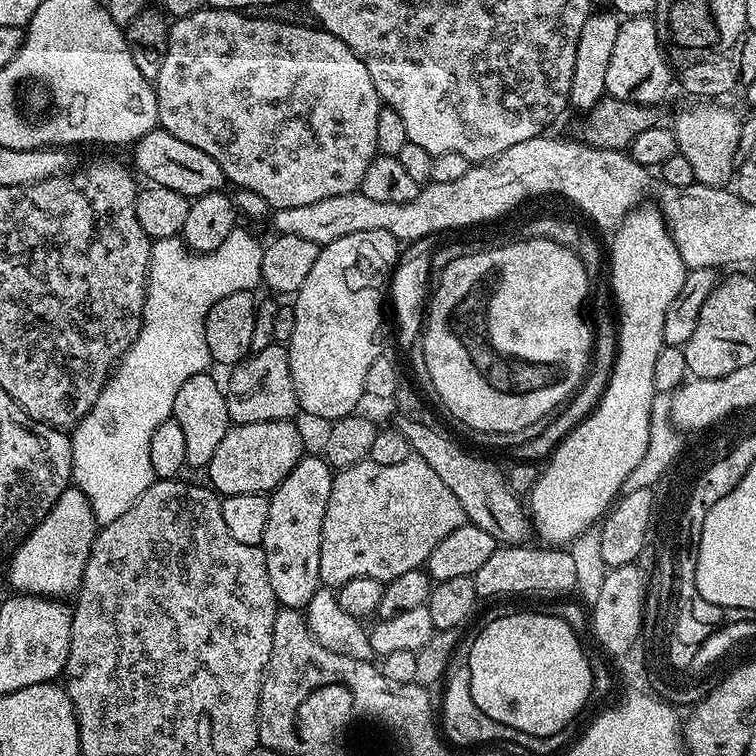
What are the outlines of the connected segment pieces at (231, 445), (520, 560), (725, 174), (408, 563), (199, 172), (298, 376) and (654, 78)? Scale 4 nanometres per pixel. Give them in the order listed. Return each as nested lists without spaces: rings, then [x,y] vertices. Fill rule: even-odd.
[[[292,420],[250,422],[229,427],[206,469],[207,483],[221,497],[234,494],[271,494],[305,455],[304,440]]]
[[[498,546],[490,558],[486,558],[485,564],[478,569],[476,575],[472,577],[476,587],[477,597],[484,596],[552,596],[548,598],[567,597],[576,587],[576,578],[574,570],[574,561],[568,550],[556,546],[551,550],[545,550],[543,547],[524,548],[528,546]]]
[[[696,106],[700,108],[692,108],[689,112],[684,112],[680,117],[677,118],[676,124],[674,123],[674,131],[676,133],[676,146],[679,152],[679,155],[684,156],[687,161],[690,162],[690,167],[694,170],[694,178],[696,179],[696,183],[705,184],[706,186],[714,186],[715,188],[722,188],[728,185],[731,185],[734,180],[734,173],[738,168],[738,155],[736,156],[736,151],[739,150],[740,144],[742,144],[741,137],[741,117],[736,117],[732,112],[726,112],[724,110],[720,110],[716,107],[718,106]]]
[[[410,455],[406,458],[406,462],[397,462],[395,466],[382,466],[369,458],[349,468],[341,468],[333,475],[330,498],[326,502],[326,518],[322,522],[320,531],[320,583],[329,589],[339,590],[343,584],[350,582],[350,578],[374,578],[381,582],[398,578],[398,574],[406,574],[406,570],[427,565],[434,546],[438,546],[438,542],[442,542],[446,534],[454,534],[454,530],[458,530],[458,526],[462,526],[465,522],[462,506],[458,498],[454,498],[450,486],[446,486],[446,482],[442,482],[442,478],[438,478],[438,474],[434,474],[434,470],[430,470],[430,466],[426,466],[426,462],[420,456]]]
[[[157,126],[153,132],[148,132],[142,139],[136,141],[131,152],[133,164],[131,167],[133,169],[136,167],[148,179],[145,181],[149,185],[178,190],[178,194],[189,198],[219,192],[225,187],[222,166],[218,166],[218,162],[214,162],[210,154],[197,150],[187,142],[181,142],[179,138],[174,138],[174,134],[170,134],[162,127]]]
[[[362,230],[358,234],[346,234],[346,238],[338,238],[334,242],[323,245],[318,254],[318,262],[310,269],[310,274],[306,274],[306,282],[302,282],[300,289],[294,294],[294,334],[287,340],[288,361],[290,362],[290,378],[294,382],[296,391],[296,403],[299,411],[309,412],[312,416],[317,416],[323,422],[340,420],[343,416],[353,415],[360,404],[360,400],[365,399],[364,383],[366,382],[366,373],[370,371],[370,365],[374,363],[374,358],[382,355],[380,348],[384,344],[384,308],[386,312],[386,293],[389,291],[389,281],[392,273],[395,271],[397,261],[402,253],[401,245],[386,230]]]
[[[651,15],[621,19],[618,38],[614,41],[614,50],[610,54],[610,66],[606,70],[604,91],[611,99],[641,106],[659,105],[658,102],[667,94],[668,87],[674,84],[674,72],[668,69],[668,60],[664,57],[660,40],[662,41],[661,29]]]

